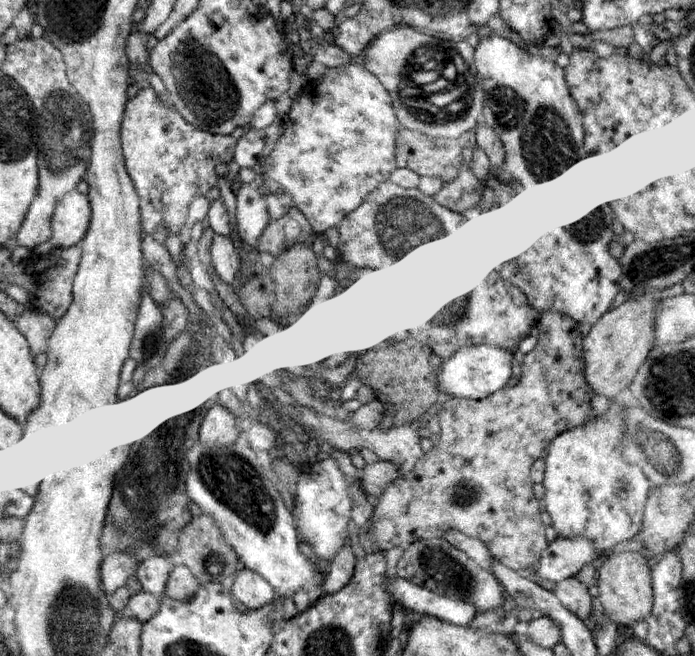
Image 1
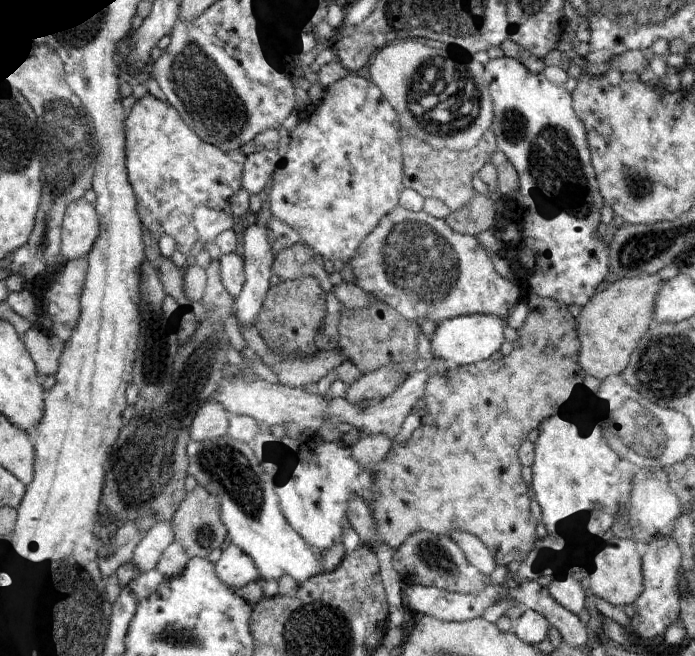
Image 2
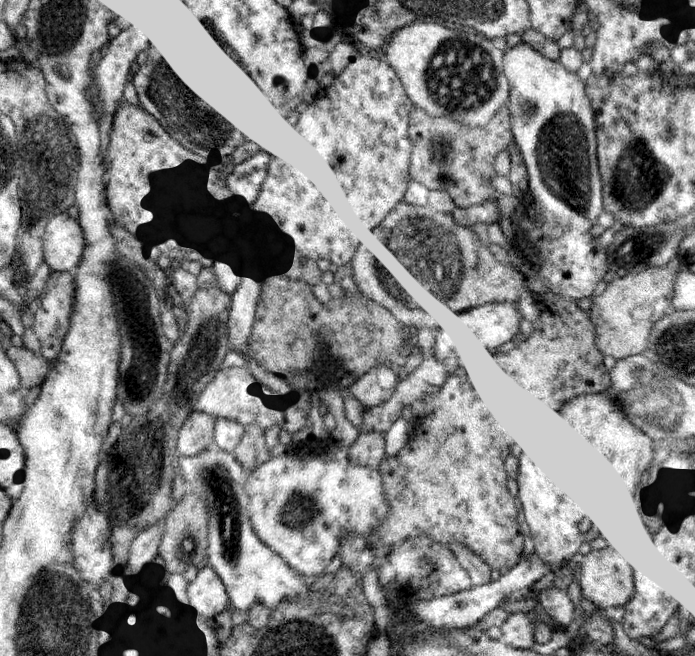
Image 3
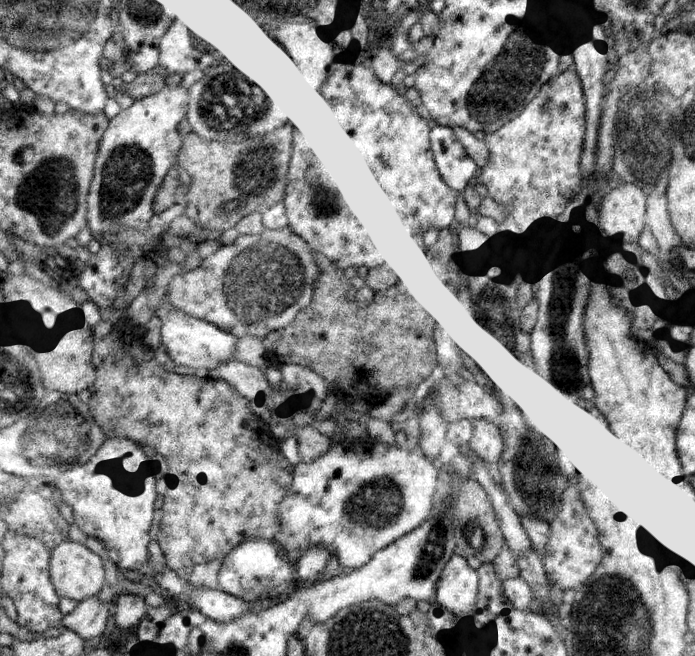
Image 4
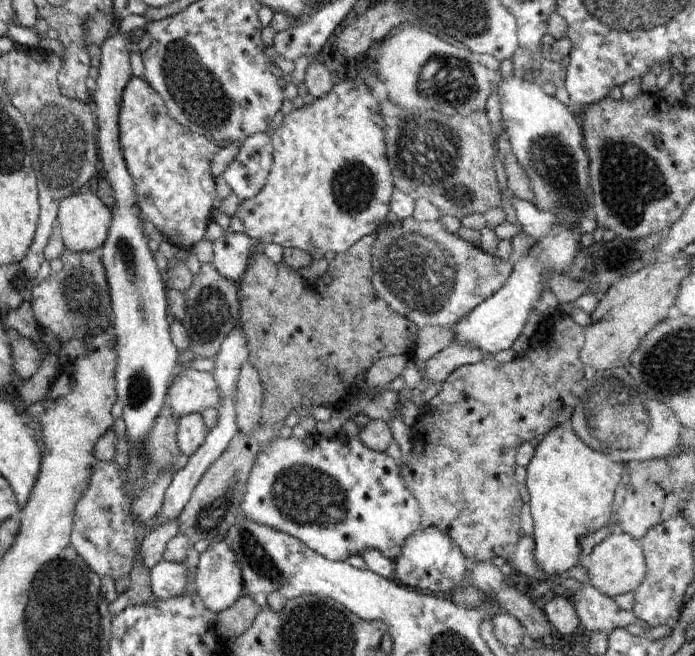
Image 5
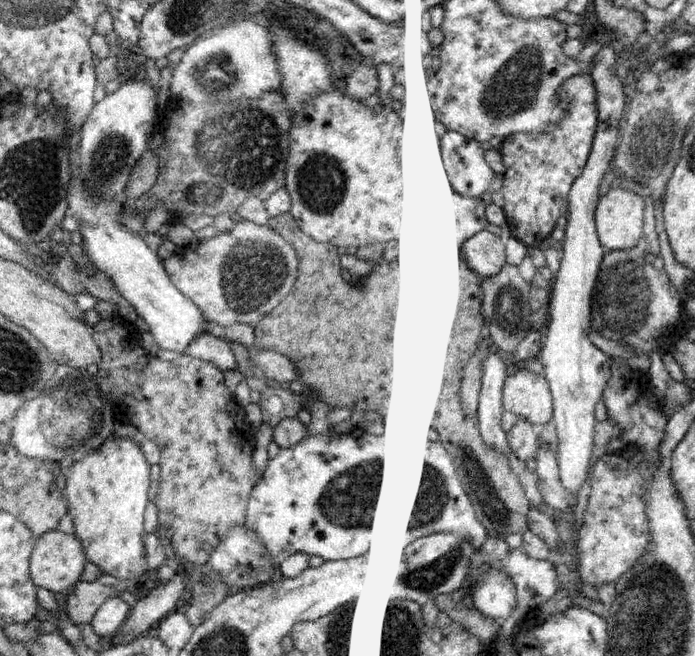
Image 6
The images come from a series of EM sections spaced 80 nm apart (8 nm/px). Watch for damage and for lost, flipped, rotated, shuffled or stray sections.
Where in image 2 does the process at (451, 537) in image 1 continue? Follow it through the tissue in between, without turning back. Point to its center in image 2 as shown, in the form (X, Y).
(473, 548)

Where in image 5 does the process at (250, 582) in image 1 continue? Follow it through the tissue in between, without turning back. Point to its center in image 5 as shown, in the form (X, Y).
(220, 584)

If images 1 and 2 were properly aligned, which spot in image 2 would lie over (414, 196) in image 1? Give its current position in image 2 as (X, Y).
(425, 218)

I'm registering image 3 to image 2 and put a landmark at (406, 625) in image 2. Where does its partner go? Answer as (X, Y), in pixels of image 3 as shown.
(395, 636)

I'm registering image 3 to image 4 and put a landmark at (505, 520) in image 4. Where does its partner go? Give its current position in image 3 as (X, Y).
(160, 523)

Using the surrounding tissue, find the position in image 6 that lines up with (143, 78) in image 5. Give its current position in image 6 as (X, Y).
(567, 79)

